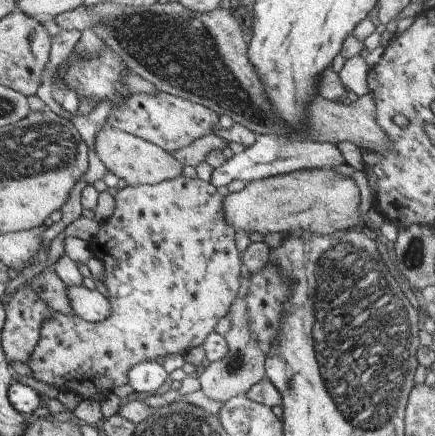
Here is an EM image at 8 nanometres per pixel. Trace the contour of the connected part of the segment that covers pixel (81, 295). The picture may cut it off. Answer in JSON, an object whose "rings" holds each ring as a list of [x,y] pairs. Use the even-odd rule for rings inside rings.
{"rings":[[[87,284],[68,286],[65,289],[72,315],[83,321],[94,323],[106,319],[109,312],[108,300]]]}

